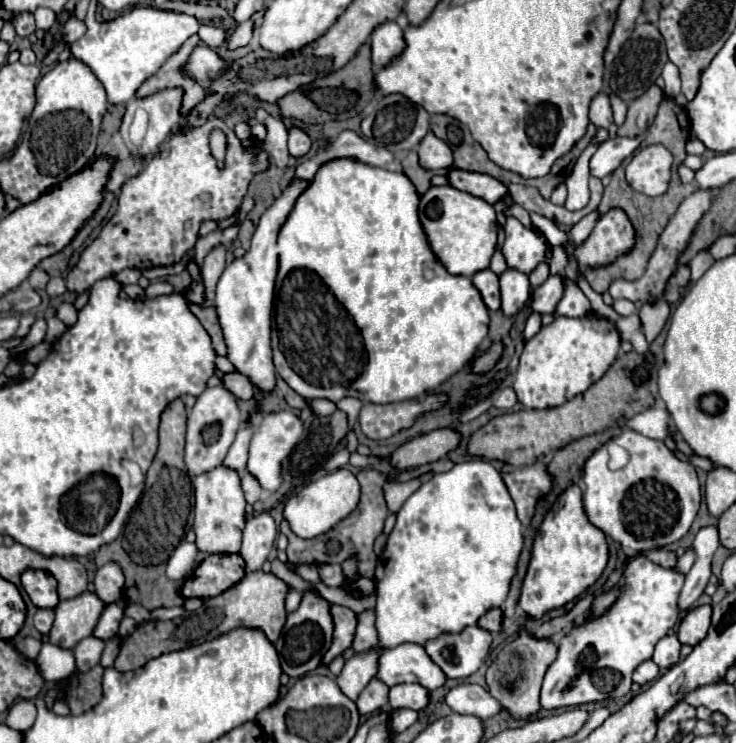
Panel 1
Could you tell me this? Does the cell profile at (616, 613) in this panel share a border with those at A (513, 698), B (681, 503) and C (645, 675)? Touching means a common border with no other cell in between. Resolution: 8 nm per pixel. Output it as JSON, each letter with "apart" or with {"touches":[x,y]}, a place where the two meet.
{"A":{"touches":[546,671]},"B":{"touches":[630,552]},"C":{"touches":[637,666]}}

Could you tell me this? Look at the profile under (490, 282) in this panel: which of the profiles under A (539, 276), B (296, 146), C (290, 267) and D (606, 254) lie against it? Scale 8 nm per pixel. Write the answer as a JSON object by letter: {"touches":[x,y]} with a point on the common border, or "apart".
{"A":"apart","B":"apart","C":{"touches":[480,294]},"D":"apart"}

